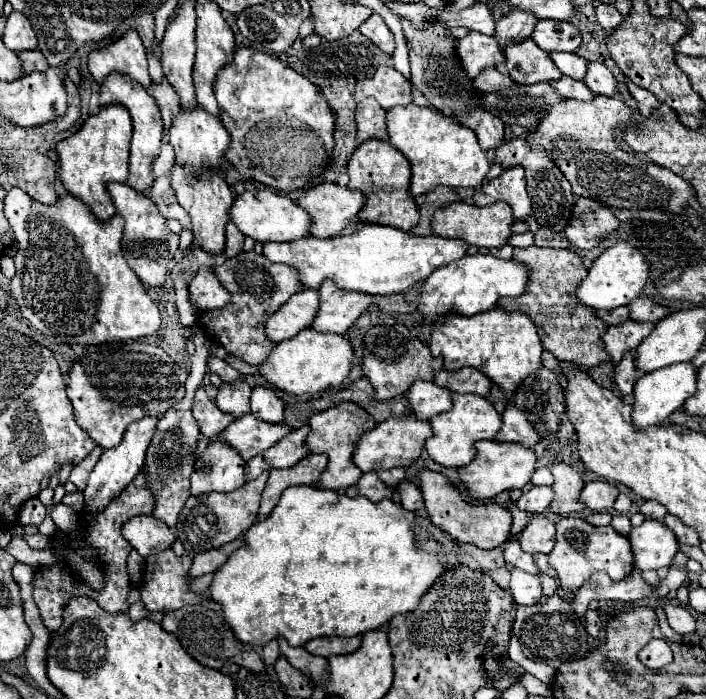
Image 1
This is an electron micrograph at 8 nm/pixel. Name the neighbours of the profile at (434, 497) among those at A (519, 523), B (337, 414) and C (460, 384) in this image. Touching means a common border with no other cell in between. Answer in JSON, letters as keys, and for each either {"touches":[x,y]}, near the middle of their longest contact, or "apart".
{"A":{"touches":[512,518]},"B":"apart","C":"apart"}

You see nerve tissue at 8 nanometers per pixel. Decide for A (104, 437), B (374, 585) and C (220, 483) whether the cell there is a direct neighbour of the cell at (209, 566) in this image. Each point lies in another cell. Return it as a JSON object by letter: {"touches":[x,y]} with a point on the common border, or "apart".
{"A":"apart","B":{"touches":[230,555]},"C":"apart"}

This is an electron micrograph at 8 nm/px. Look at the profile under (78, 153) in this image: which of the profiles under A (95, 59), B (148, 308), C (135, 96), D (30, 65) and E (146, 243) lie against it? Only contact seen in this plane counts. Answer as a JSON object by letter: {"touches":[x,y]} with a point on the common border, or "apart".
{"A":"apart","B":{"touches":[89,207]},"C":{"touches":[131,134]},"D":"apart","E":{"touches":[110,193]}}

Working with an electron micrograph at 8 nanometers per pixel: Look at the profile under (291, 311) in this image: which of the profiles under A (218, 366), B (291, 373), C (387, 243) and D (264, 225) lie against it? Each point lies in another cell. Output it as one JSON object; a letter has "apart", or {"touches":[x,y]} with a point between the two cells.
{"A":"apart","B":{"touches":[294,335]},"C":{"touches":[309,288]},"D":"apart"}

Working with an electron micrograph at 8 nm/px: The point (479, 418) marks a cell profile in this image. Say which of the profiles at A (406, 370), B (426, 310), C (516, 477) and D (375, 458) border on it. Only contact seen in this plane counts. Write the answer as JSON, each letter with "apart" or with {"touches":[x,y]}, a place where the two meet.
{"A":"apart","B":"apart","C":{"touches":[475,451]},"D":{"touches":[430,435]}}

